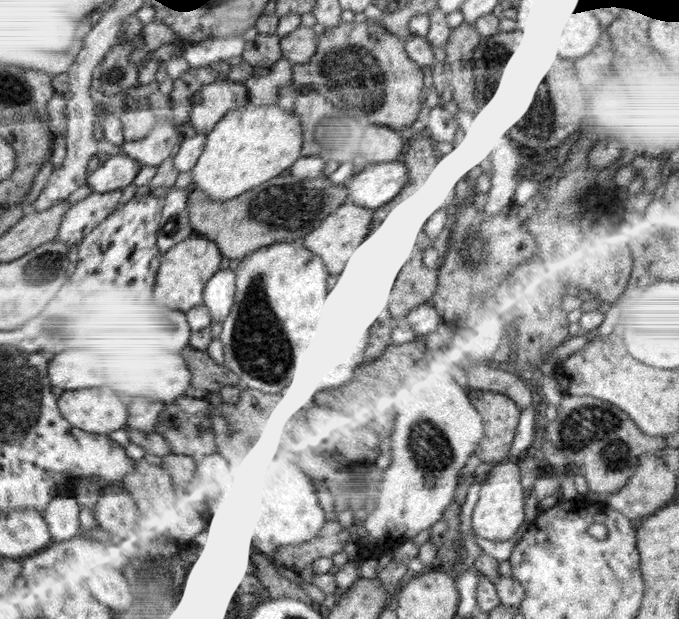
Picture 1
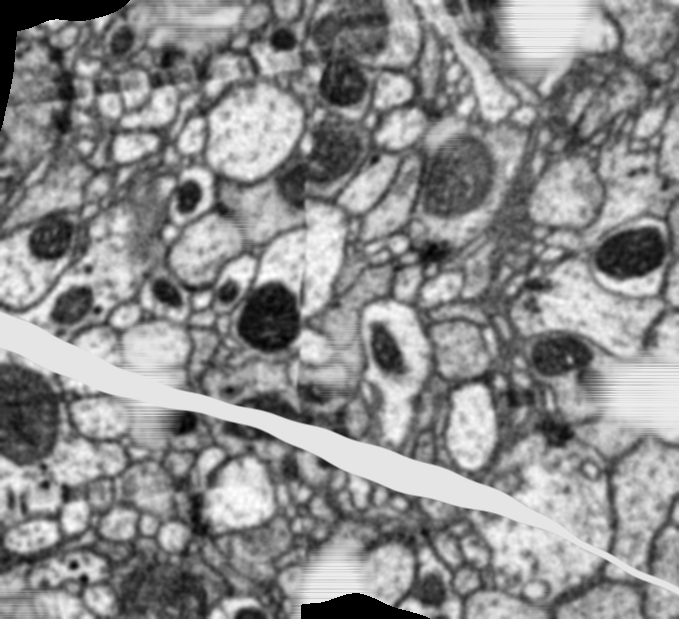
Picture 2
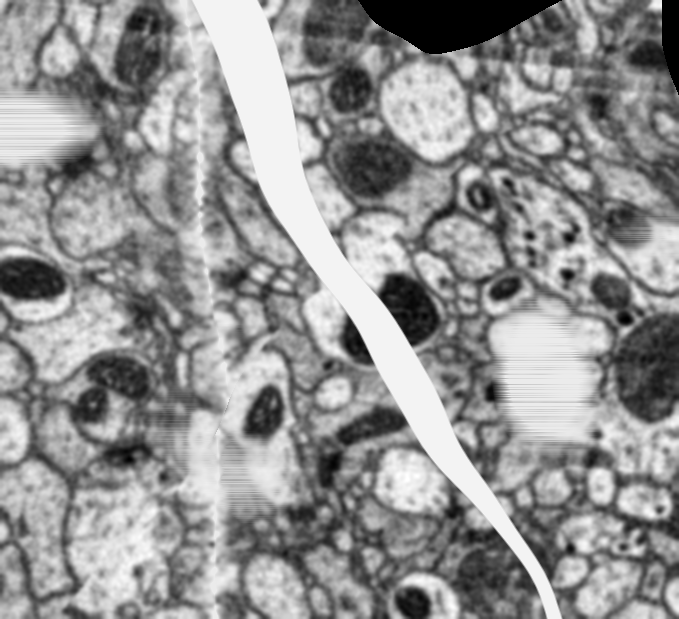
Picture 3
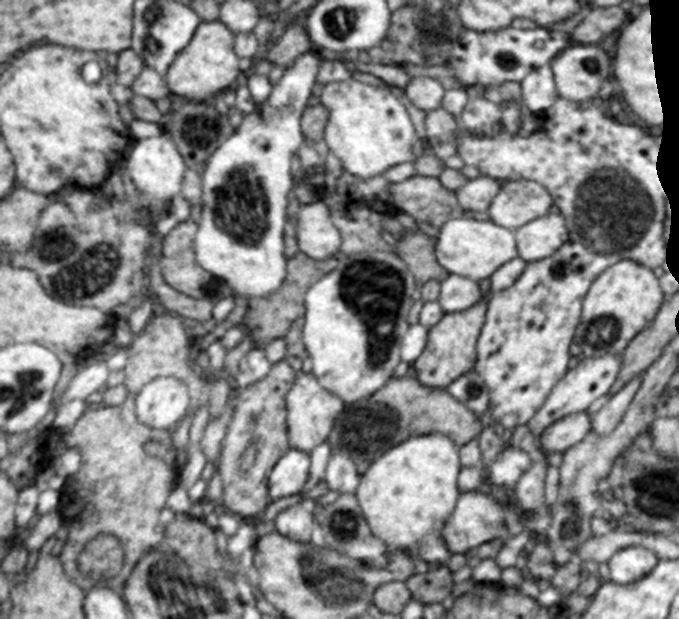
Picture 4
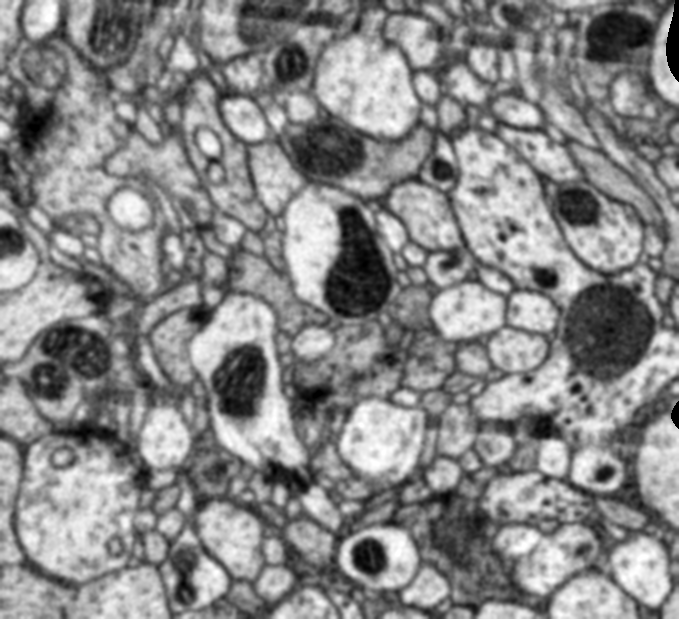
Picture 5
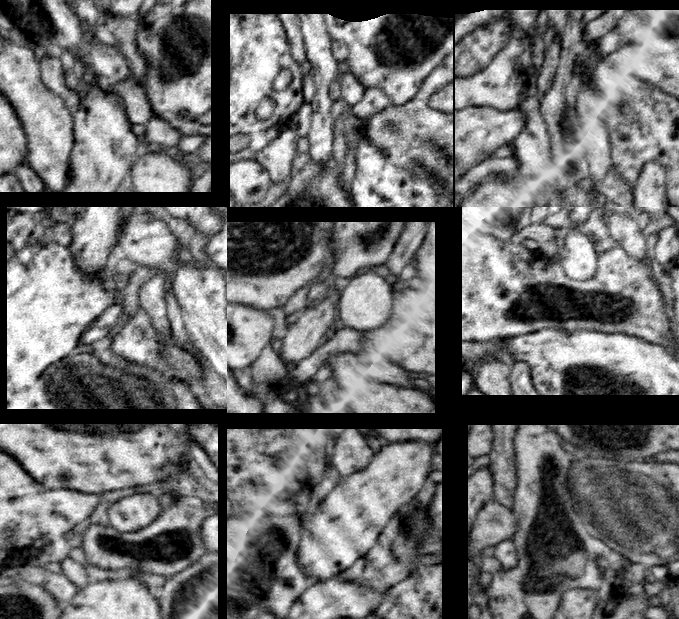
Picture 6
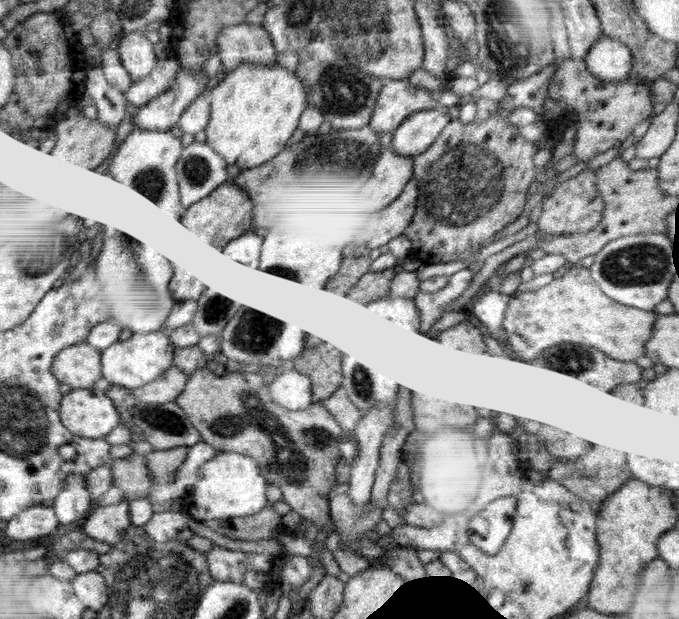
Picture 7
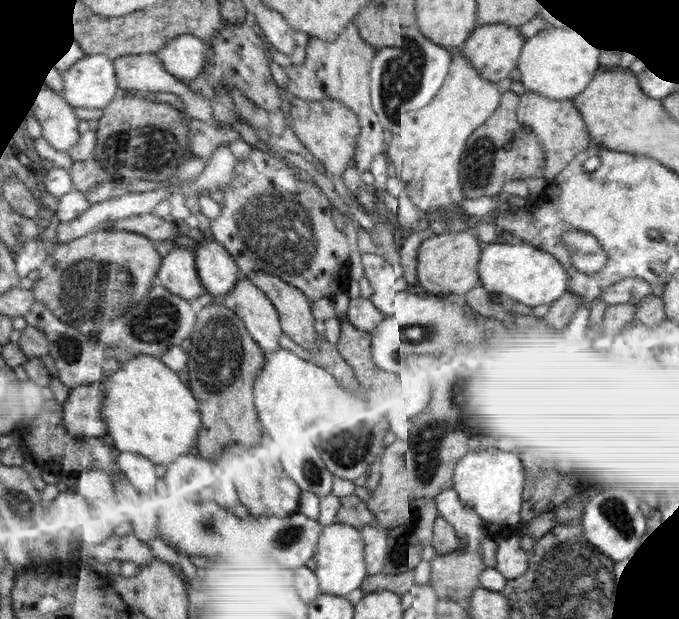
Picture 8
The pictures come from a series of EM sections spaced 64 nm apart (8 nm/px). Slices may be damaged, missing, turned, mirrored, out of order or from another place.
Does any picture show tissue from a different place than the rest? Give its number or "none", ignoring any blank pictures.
6

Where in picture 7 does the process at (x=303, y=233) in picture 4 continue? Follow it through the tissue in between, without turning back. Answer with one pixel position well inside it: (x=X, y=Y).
(x=291, y=389)

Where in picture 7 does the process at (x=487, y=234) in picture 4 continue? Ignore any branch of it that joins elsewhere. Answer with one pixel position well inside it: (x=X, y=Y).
(x=134, y=363)

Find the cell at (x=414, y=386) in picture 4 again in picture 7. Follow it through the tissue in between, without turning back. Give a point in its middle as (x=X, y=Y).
(x=328, y=171)

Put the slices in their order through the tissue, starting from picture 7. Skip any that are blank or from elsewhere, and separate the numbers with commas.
7, 8, 2, 3, 1, 5, 4

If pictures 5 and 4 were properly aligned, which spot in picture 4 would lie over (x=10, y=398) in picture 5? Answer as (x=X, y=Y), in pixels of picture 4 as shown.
(x=12, y=235)

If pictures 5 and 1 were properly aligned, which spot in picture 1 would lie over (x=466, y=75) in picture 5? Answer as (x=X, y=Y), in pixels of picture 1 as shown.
(x=156, y=139)

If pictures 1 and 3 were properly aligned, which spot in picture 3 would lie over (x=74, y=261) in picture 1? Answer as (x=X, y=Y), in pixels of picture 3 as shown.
(x=595, y=224)

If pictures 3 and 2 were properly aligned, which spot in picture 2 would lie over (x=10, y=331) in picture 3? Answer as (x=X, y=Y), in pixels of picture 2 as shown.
(x=664, y=304)

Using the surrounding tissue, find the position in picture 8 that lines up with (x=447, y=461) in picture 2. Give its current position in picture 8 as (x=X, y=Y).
(x=552, y=305)

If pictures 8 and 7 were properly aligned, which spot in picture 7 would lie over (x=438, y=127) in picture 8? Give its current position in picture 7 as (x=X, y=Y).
(x=588, y=313)

